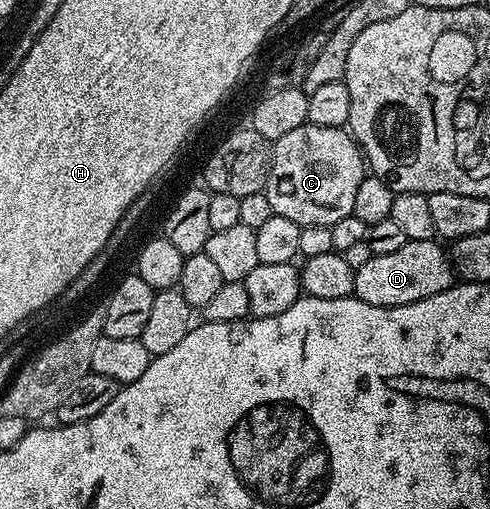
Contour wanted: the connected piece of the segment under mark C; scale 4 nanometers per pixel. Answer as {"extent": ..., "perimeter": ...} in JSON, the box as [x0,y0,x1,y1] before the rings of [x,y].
{"extent":[263,123,366,227],"perimeter":[[[306,123],[290,131],[290,135],[284,135],[271,146],[268,181],[264,185],[263,193],[270,199],[270,207],[275,216],[290,219],[301,227],[306,225],[331,227],[334,223],[352,216],[354,198],[358,195],[358,187],[364,182],[365,176],[366,162],[360,146],[352,140],[351,132]]]}

